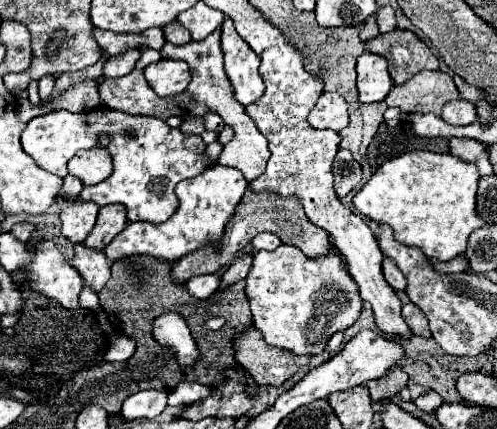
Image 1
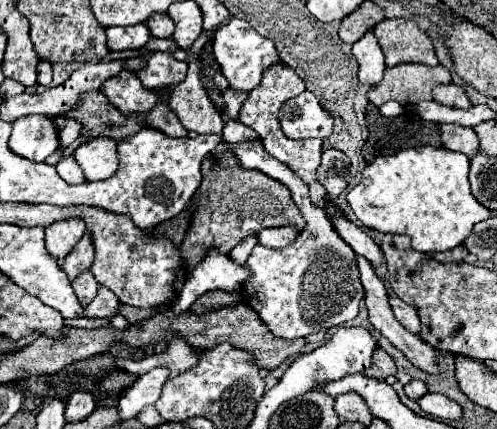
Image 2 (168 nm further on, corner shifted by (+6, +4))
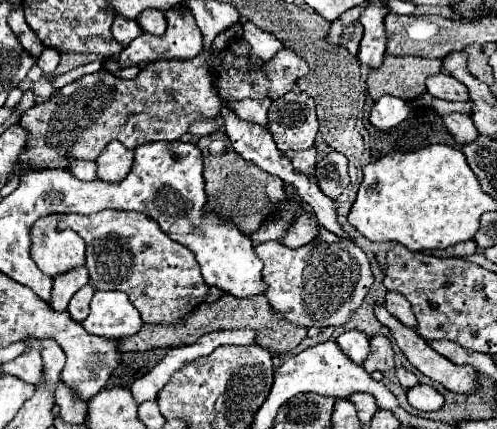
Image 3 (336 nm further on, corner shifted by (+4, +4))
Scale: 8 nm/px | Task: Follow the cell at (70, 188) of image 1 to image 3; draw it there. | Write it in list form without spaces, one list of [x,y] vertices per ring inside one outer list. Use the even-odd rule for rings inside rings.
[[[73,159],[69,171],[71,171],[71,175],[75,175],[81,181],[91,181],[91,179],[97,177],[97,165],[89,163],[89,161],[77,161],[77,159]]]

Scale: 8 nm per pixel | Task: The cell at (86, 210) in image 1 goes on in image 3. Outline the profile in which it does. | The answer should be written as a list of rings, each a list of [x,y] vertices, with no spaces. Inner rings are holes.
[[[47,215],[35,221],[35,225],[31,227],[31,257],[37,267],[51,279],[85,263],[85,241],[73,229],[59,229],[57,225],[59,217]]]

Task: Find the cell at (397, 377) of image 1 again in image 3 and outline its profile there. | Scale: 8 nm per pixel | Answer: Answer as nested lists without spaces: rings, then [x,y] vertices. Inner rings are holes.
[[[375,335],[371,337],[371,351],[369,351],[369,357],[367,361],[363,363],[365,371],[367,373],[373,373],[373,371],[389,371],[395,367],[393,363],[393,349],[391,349],[391,341],[385,337],[385,335]]]

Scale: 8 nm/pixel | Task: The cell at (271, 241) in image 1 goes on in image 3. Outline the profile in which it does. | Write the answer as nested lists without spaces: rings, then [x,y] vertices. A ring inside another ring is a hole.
[[[301,211],[299,217],[297,217],[297,221],[293,223],[293,227],[287,231],[283,243],[285,243],[287,247],[291,247],[291,249],[303,247],[303,245],[307,245],[309,241],[313,241],[313,239],[317,237],[317,229],[319,229],[319,227],[321,227],[321,225],[317,223],[317,217],[315,217],[313,213]]]

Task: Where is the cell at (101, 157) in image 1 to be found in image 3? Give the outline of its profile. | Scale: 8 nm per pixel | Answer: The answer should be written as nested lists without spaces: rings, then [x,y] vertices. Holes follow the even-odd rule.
[[[111,141],[97,159],[97,177],[103,181],[121,181],[133,167],[133,151],[119,141]]]

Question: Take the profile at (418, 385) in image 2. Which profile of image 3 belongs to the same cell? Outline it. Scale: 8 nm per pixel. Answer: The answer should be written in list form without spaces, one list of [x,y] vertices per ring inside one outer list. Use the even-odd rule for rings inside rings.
[[[399,367],[397,371],[395,371],[395,375],[397,375],[397,379],[399,379],[399,383],[401,383],[401,387],[403,389],[411,389],[413,385],[417,385],[419,381],[417,381],[417,377],[411,373],[411,371],[407,371],[405,367]]]

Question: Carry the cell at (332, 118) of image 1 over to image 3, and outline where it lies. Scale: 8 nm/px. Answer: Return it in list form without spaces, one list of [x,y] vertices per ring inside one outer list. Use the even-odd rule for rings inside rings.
[[[289,91],[287,95],[275,99],[267,115],[267,131],[273,135],[273,141],[279,151],[303,151],[313,147],[315,135],[319,131],[319,121],[315,117],[315,101],[303,91]]]

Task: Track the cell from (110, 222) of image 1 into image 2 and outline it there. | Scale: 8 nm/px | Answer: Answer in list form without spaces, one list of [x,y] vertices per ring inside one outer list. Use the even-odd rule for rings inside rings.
[[[85,233],[81,237],[81,241],[73,247],[73,251],[65,257],[65,261],[61,263],[61,267],[67,273],[67,277],[73,281],[77,277],[77,273],[81,273],[81,271],[85,271],[85,269],[91,267],[93,255],[95,255],[93,239],[89,237],[89,233]]]

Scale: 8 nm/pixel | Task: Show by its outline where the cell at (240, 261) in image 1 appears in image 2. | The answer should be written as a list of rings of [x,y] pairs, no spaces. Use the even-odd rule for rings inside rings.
[[[249,235],[245,237],[239,245],[233,247],[233,251],[229,253],[229,257],[233,257],[233,261],[237,261],[239,265],[243,265],[247,261],[247,257],[251,255],[251,249],[257,245],[257,235]]]

